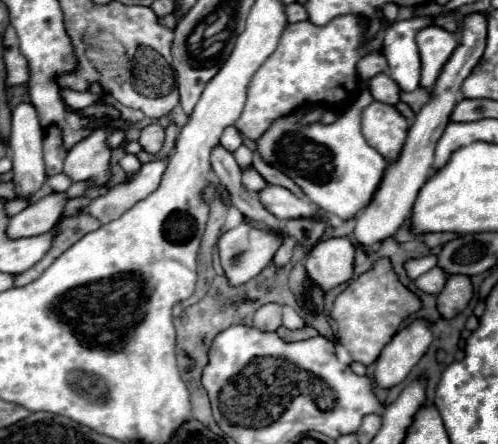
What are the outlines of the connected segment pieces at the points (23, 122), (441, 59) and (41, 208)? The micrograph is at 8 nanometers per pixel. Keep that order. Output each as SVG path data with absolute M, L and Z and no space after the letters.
M21 102L13 110L13 124L11 124L11 138L9 138L9 150L13 160L13 186L15 186L15 198L31 198L47 180L45 166L43 166L43 128L39 124L37 112L29 102Z
M427 26L417 32L417 46L421 54L421 64L423 64L423 74L421 74L421 86L433 88L443 64L449 60L453 50L457 48L455 36L441 28L441 26Z
M53 192L53 194L45 196L45 198L41 198L39 202L29 204L25 210L21 210L17 216L13 216L9 220L5 234L11 240L45 234L61 218L61 210L63 210L65 202L67 202L65 194Z

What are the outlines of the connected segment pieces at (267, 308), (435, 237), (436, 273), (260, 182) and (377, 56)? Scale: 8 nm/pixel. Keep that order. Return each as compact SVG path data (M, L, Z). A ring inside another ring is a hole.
M265 304L253 316L253 326L263 332L275 332L281 326L281 306Z
M431 232L431 234L425 234L425 236L423 236L423 244L425 244L427 248L437 248L437 246L447 244L447 242L453 240L453 238L457 238L457 236L451 234L451 232Z
M439 266L431 268L429 272L421 274L421 276L415 280L417 288L423 290L423 292L427 292L427 294L439 294L439 292L445 288L445 282L447 282L447 276L445 276L445 272L441 272Z
M251 166L251 168L245 168L245 170L243 170L243 186L245 186L249 192L259 194L261 188L267 186L267 182L265 182L265 178Z
M373 52L373 54L369 54L369 56L359 60L357 70L359 70L361 80L369 82L373 76L377 76L377 74L387 70L387 60L385 60L385 56L381 52Z

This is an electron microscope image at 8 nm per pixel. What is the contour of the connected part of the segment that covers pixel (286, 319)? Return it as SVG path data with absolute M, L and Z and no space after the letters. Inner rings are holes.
M283 306L283 326L289 328L289 330L303 328L305 326L305 320L291 306Z

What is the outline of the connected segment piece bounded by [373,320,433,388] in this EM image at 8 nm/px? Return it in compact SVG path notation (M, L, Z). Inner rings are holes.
M415 320L411 326L399 330L375 362L375 384L379 388L391 388L403 382L427 352L431 340L431 328L423 320Z

